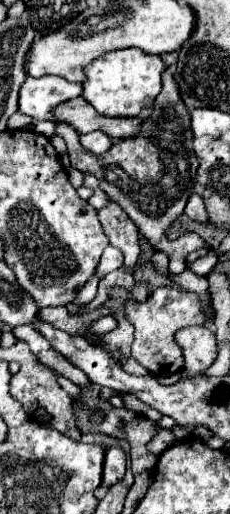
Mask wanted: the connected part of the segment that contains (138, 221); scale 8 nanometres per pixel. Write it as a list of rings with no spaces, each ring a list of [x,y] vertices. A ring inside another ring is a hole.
[[[170,70],[162,76],[162,92],[154,104],[152,114],[144,120],[142,130],[136,138],[120,140],[114,144],[114,154],[94,156],[86,152],[80,144],[80,134],[66,122],[56,122],[54,134],[62,136],[68,146],[68,156],[74,168],[80,172],[92,172],[100,180],[100,188],[108,194],[110,200],[120,204],[120,208],[132,218],[138,230],[162,252],[170,257],[169,271],[182,273],[186,269],[185,259],[188,254],[201,248],[211,248],[196,233],[186,233],[180,239],[170,241],[164,232],[174,222],[178,214],[182,214],[196,180],[196,154],[192,148],[192,130],[190,130],[190,114],[178,100],[178,86]],[[148,182],[148,184],[146,184]]]

